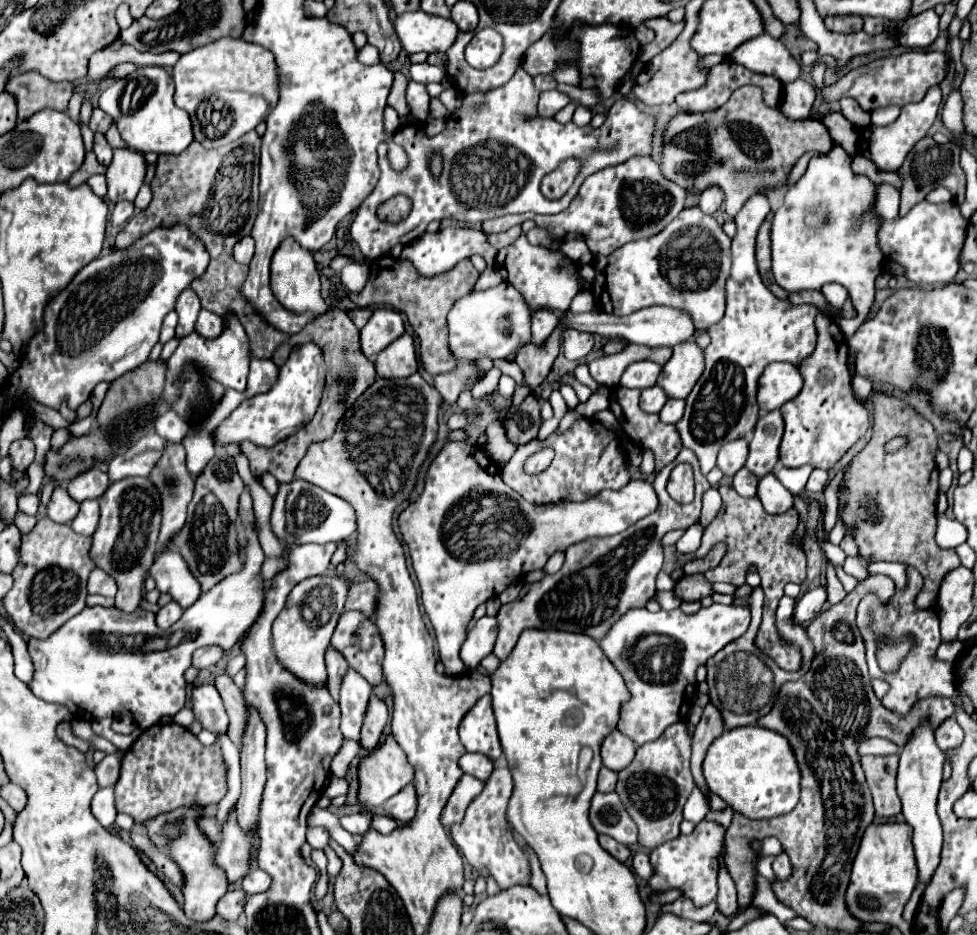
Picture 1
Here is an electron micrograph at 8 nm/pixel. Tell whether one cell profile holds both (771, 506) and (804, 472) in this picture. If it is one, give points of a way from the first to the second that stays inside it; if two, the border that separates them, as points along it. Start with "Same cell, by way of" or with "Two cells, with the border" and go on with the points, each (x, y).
Two cells, with the border (776, 471), (777, 478), (797, 498)

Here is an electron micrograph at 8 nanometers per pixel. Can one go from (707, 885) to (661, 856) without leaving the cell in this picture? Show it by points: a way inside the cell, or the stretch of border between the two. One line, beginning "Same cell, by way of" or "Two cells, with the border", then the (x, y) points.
Same cell, by way of (686, 872)

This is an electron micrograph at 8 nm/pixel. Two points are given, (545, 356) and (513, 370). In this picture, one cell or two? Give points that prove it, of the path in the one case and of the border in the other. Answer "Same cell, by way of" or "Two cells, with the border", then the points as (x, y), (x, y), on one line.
Two cells, with the border (515, 362), (520, 366), (520, 369), (524, 372), (525, 377), (525, 384), (521, 387), (517, 387)

